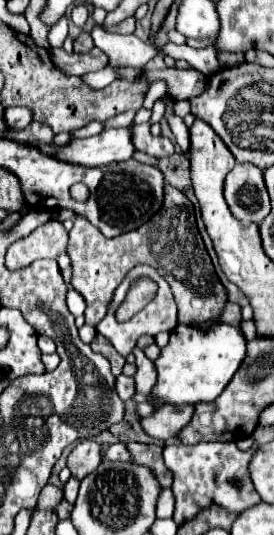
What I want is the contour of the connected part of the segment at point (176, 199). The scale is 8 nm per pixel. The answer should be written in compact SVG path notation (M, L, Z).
M170 184L164 188L164 206L156 212L156 216L148 224L116 238L102 236L84 216L76 216L74 228L70 230L68 256L72 260L72 286L86 300L84 318L90 326L96 326L104 318L116 286L136 264L156 266L156 270L170 284L178 304L178 324L196 326L206 320L216 320L228 302L228 292L218 280L196 228L194 206L182 190L176 190Z

